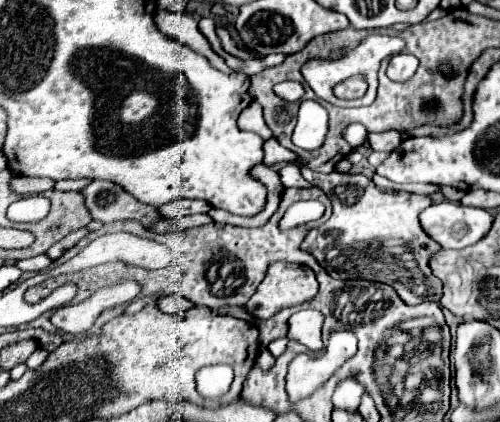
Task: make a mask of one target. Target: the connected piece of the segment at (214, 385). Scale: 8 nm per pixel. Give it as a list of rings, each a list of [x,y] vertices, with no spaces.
[[[206,366],[200,370],[200,374],[196,374],[198,392],[204,398],[216,400],[228,392],[232,378],[234,374],[230,366]]]

